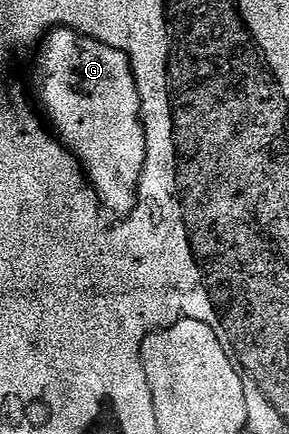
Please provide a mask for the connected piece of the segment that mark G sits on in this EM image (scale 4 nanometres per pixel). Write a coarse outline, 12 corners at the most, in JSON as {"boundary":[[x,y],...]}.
{"boundary":[[48,32],[32,83],[101,204],[127,215],[146,161],[128,55]]}

